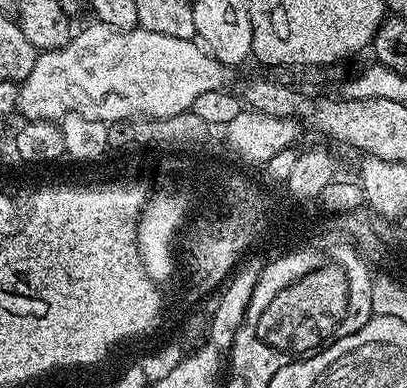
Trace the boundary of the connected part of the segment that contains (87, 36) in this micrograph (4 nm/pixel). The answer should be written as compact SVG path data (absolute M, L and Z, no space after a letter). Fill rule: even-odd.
M91 22L91 25L88 28L83 28L74 33L71 39L68 40L67 44L63 48L48 48L46 50L40 51L38 55L35 57L35 61L33 62L33 70L29 70L29 74L24 78L24 80L19 84L19 104L18 111L21 113L24 112L26 119L30 120L49 120L58 122L63 119L64 116L68 116L69 114L73 114L76 112L77 114L81 114L85 118L97 118L98 120L106 120L108 122L114 122L114 120L131 120L134 116L143 116L139 118L146 118L151 122L167 122L170 121L171 117L176 116L177 114L181 114L182 112L191 111L191 107L193 106L193 102L198 98L201 94L206 94L208 90L221 90L222 88L227 88L230 85L231 80L231 72L232 69L228 67L228 65L221 63L220 60L215 59L214 56L211 55L210 52L206 51L204 45L202 43L196 42L195 40L186 40L185 38L169 38L169 34L157 34L153 30L145 30L144 28L134 28L133 30L117 30L116 28L110 28L107 24L101 24L98 22Z

